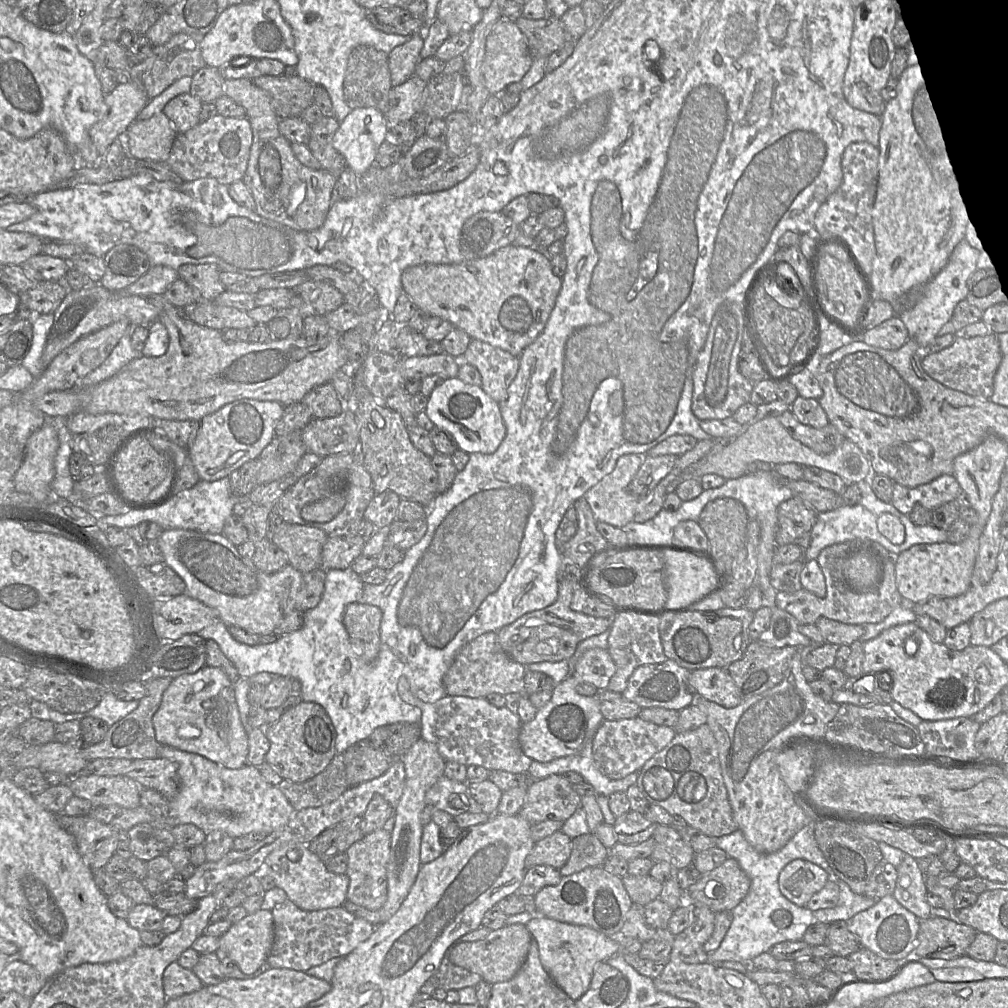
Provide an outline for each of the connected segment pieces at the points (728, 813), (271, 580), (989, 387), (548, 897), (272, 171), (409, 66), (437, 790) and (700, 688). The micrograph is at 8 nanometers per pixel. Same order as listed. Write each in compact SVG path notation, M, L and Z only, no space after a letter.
M706 723L694 730L676 733L672 741L638 771L636 786L649 804L662 807L672 816L681 816L687 825L709 837L729 835L738 829L721 773L717 741Z
M167 529L157 540L163 563L185 582L186 594L215 609L219 620L227 626L237 626L264 636L272 634L288 614L297 610L303 573L291 564L277 572L265 573L254 565L252 559L241 556L237 547L222 533Z
M996 333L967 337L958 334L956 341L939 352L924 352L923 370L944 386L977 398L990 399L994 393L994 377L1002 362L1000 341Z
M602 866L586 868L562 877L556 886L542 888L534 896L534 903L537 911L548 918L588 926L606 936L614 936L620 932L633 904L622 878L607 872Z
M251 79L224 80L224 93L245 108L246 117L252 129L252 145L246 172L242 181L248 187L255 201L255 212L266 219L278 222L297 231L313 231L325 222L330 206L338 199L337 178L330 172L313 170L304 166L294 155L291 143L278 128L279 118L272 107L269 93L253 83Z
M413 35L403 45L395 47L388 54L388 66L392 87L396 87L414 75L420 61L420 52L424 40L420 35Z
M445 775L426 792L425 802L454 817L466 812L482 812L481 805L470 794L468 783L452 780Z
M706 668L691 671L688 687L708 701L731 709L741 703L736 685L723 668Z

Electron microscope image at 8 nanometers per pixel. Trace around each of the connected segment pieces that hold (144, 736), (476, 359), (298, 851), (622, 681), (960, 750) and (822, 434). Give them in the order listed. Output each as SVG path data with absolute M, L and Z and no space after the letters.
M162 677L146 681L146 695L139 700L137 708L111 725L102 741L93 745L82 746L81 752L83 756L89 762L99 758L138 760L159 757L163 745L156 739L153 716L160 707L164 692L173 679L171 677Z
M472 339L463 358L460 360L476 367L481 374L483 390L496 402L501 403L507 398L508 388L519 369L519 357L494 347L481 340Z
M287 843L275 849L266 857L262 871L269 874L275 886L284 890L288 899L302 910L316 911L338 907L347 900L347 874L328 871L325 863L306 844Z
M621 613L615 615L608 637L608 652L615 663L615 674L609 681L607 689L612 692L623 693L631 674L640 666L661 664L667 660L659 635L660 618L635 613Z
M971 717L924 721L917 727L927 753L954 760L978 757L975 737L981 724Z
M790 409L777 418L794 439L820 455L834 452L846 440L832 424L817 429L800 423Z

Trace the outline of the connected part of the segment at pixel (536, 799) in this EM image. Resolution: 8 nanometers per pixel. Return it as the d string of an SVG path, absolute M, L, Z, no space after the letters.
M552 774L531 782L519 814L531 825L545 820L568 820L581 806L581 797L562 775Z

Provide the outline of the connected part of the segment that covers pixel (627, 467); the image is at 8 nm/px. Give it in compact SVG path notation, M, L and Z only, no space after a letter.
M626 454L621 456L614 470L585 493L584 498L590 505L597 521L605 522L617 528L623 528L629 522L632 522L634 517L643 511L651 502L652 492L642 500L637 500L628 493L628 485L637 474L642 462L643 456L637 454Z

